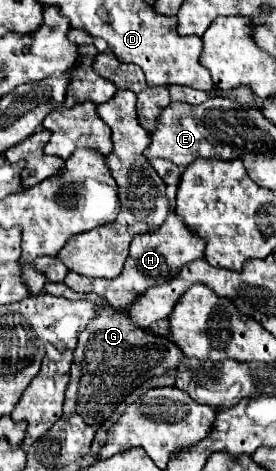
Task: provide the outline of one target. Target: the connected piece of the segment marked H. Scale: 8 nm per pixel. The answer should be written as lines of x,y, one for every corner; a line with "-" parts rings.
172,212
166,218
166,224
162,224
162,228
158,228
158,232
142,234
142,236
136,236
132,240
130,256
128,256
120,276
106,280
106,278
88,278
88,276
82,276
82,274
68,272
64,282
76,292
94,292
94,294
106,298
116,310
128,312
132,308
132,304
138,300
140,294
144,294
152,286
174,280
178,276
178,272
188,262
198,260
198,258
204,258
204,240
200,236
194,236
182,224
182,220
178,220
178,216
174,216
174,212

